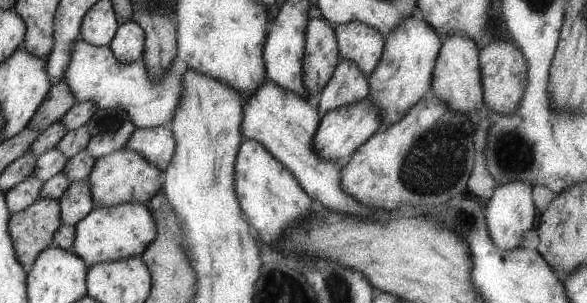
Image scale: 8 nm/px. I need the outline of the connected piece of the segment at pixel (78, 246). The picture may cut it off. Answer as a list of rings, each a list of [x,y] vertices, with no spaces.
[[[120,203],[106,208],[94,208],[90,215],[75,224],[72,252],[78,254],[88,268],[98,263],[140,257],[154,242],[157,226],[154,214],[142,203]]]

